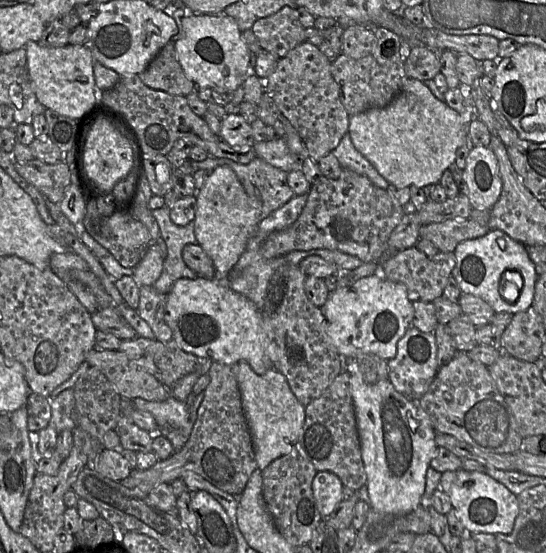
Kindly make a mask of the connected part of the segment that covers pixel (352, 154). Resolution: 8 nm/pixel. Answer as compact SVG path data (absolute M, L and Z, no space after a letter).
M349 132L341 139L339 145L333 150L343 169L351 170L366 176L375 186L387 189L391 184L383 178L374 166L355 148Z

